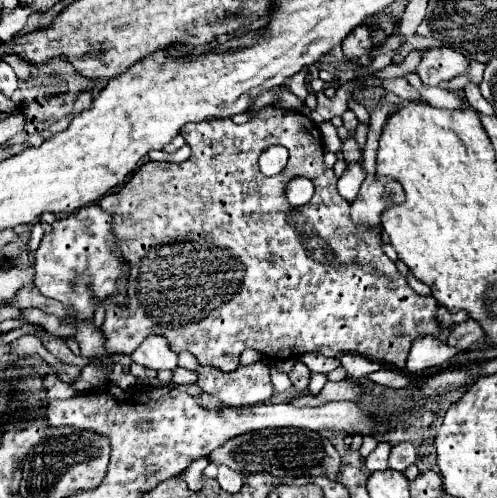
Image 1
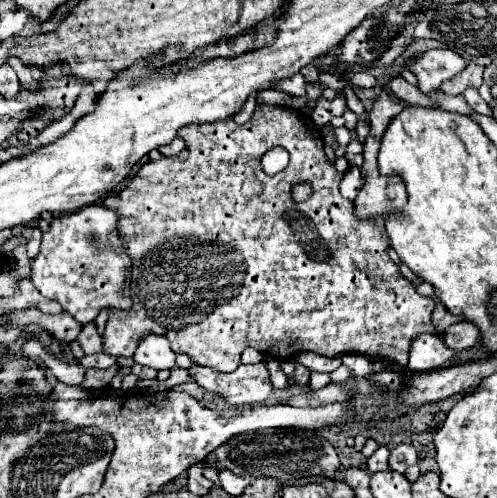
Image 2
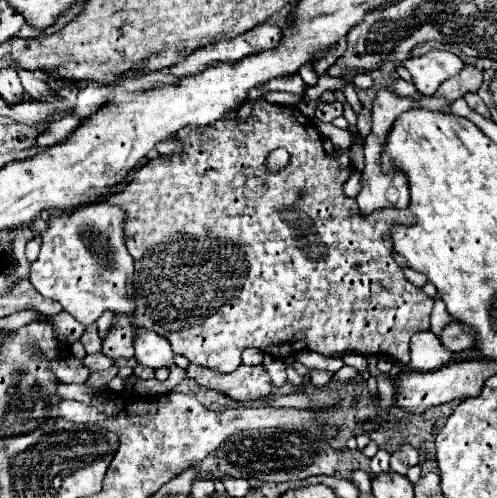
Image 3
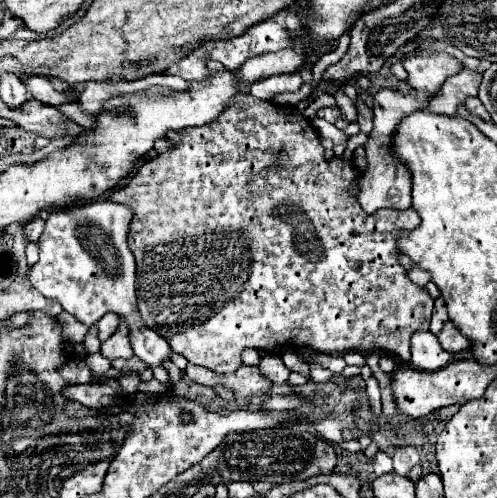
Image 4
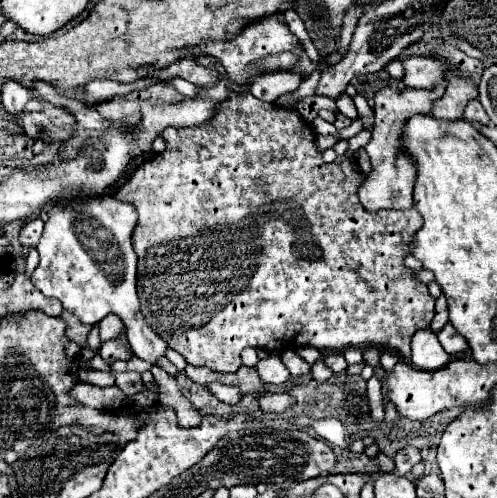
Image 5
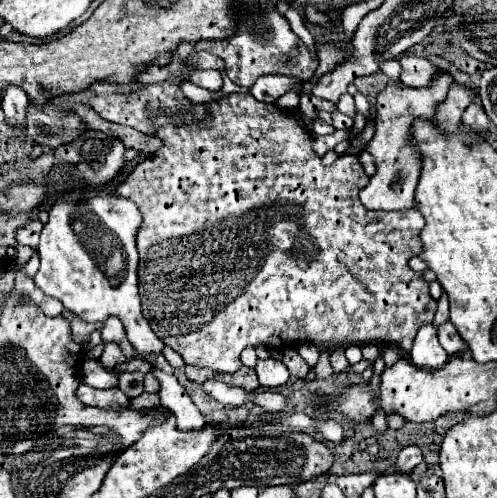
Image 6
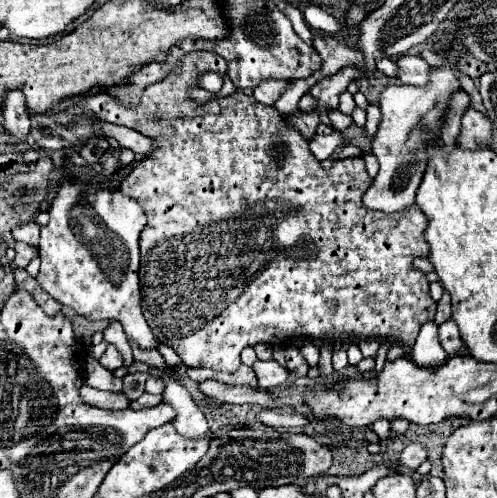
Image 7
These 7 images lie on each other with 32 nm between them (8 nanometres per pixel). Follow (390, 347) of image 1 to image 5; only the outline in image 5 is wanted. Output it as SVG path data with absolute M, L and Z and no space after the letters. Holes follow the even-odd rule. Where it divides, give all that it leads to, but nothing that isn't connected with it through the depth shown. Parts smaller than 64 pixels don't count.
M248 92L248 94L232 94L232 96L228 96L228 100L224 100L224 102L216 108L216 116L212 116L212 120L208 120L208 124L192 126L192 128L180 128L180 130L176 130L176 128L166 128L160 136L162 136L164 142L166 142L166 150L160 152L160 154L156 154L154 158L146 160L144 164L140 164L140 166L132 172L132 176L128 178L128 182L122 184L122 186L116 190L116 198L118 198L118 200L128 200L128 202L132 202L132 204L136 206L138 214L140 214L140 224L136 226L136 232L134 232L134 236L132 236L134 248L136 248L136 254L138 254L138 296L140 296L140 302L142 302L142 314L144 314L144 318L148 320L150 328L168 344L168 348L180 352L180 354L186 358L188 364L192 364L192 366L206 366L206 368L210 368L210 370L214 370L214 372L236 372L236 370L240 368L240 352L242 352L246 346L252 346L252 348L266 348L266 350L288 350L288 348L300 348L300 346L306 346L306 344L308 344L308 346L314 346L314 348L318 348L318 350L346 350L346 348L352 348L352 346L354 346L354 348L390 346L390 348L396 348L396 352L398 352L402 358L410 358L410 352L408 352L408 350L410 350L410 340L412 340L414 332L420 330L420 328L430 326L432 316L434 316L434 298L430 296L426 284L422 284L420 280L416 280L416 278L414 278L414 272L412 272L410 268L406 268L404 262L402 262L402 258L406 258L406 256L410 254L410 250L408 250L408 246L412 244L410 240L414 240L414 234L416 234L416 232L422 228L422 224L424 224L424 220L422 220L422 216L416 212L416 208L402 210L402 212L396 212L396 210L390 210L390 212L388 212L388 210L380 210L380 212L374 212L374 214L372 214L372 212L364 212L364 206L360 204L356 192L358 192L358 188L364 184L366 174L360 170L360 166L356 164L356 160L354 160L354 158L348 158L348 156L338 156L332 164L324 164L324 162L322 162L322 152L318 152L316 146L314 146L314 140L316 140L316 138L314 138L312 128L296 114L294 108L282 108L282 106L276 108L276 104L262 102L262 100L254 98L250 92ZM124 336L118 338L118 340L108 340L108 342L104 342L102 348L100 348L100 356L102 356L102 360L108 362L108 364L112 364L112 362L116 362L116 360L128 360L130 354L128 354L126 346L128 346L128 340L126 340Z

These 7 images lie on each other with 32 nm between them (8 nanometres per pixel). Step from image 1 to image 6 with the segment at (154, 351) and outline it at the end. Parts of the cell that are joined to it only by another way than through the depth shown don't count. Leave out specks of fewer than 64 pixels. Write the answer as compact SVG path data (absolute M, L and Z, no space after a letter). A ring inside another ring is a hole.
M88 188L66 190L52 204L50 220L42 228L38 244L42 264L34 282L44 294L60 300L64 308L72 310L86 322L100 322L104 316L120 318L136 352L160 354L164 342L156 338L140 308L136 274L136 232L140 226L142 212L128 198L102 190L88 192Z

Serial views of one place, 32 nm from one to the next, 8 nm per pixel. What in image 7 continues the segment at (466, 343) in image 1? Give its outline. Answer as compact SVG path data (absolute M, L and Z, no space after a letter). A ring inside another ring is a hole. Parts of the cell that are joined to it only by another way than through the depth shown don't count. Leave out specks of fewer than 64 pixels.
M452 318L446 320L444 324L440 324L440 344L442 344L442 348L446 350L448 356L456 354L464 346L464 342L460 338L460 332L458 332L458 326Z

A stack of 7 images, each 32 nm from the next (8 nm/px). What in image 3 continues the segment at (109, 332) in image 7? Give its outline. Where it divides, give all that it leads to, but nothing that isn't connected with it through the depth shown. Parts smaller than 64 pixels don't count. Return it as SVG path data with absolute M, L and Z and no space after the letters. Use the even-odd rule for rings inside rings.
M104 312L100 318L98 318L98 332L100 332L100 338L104 340L106 338L106 334L110 332L110 326L114 326L114 312Z

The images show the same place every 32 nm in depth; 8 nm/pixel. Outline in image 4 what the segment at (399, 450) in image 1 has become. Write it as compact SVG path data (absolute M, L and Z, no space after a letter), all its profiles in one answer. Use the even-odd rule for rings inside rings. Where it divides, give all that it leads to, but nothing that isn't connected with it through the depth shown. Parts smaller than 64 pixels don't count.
M404 446L404 448L396 450L392 460L394 460L394 472L400 476L406 476L410 472L410 468L420 462L420 454L412 446Z

